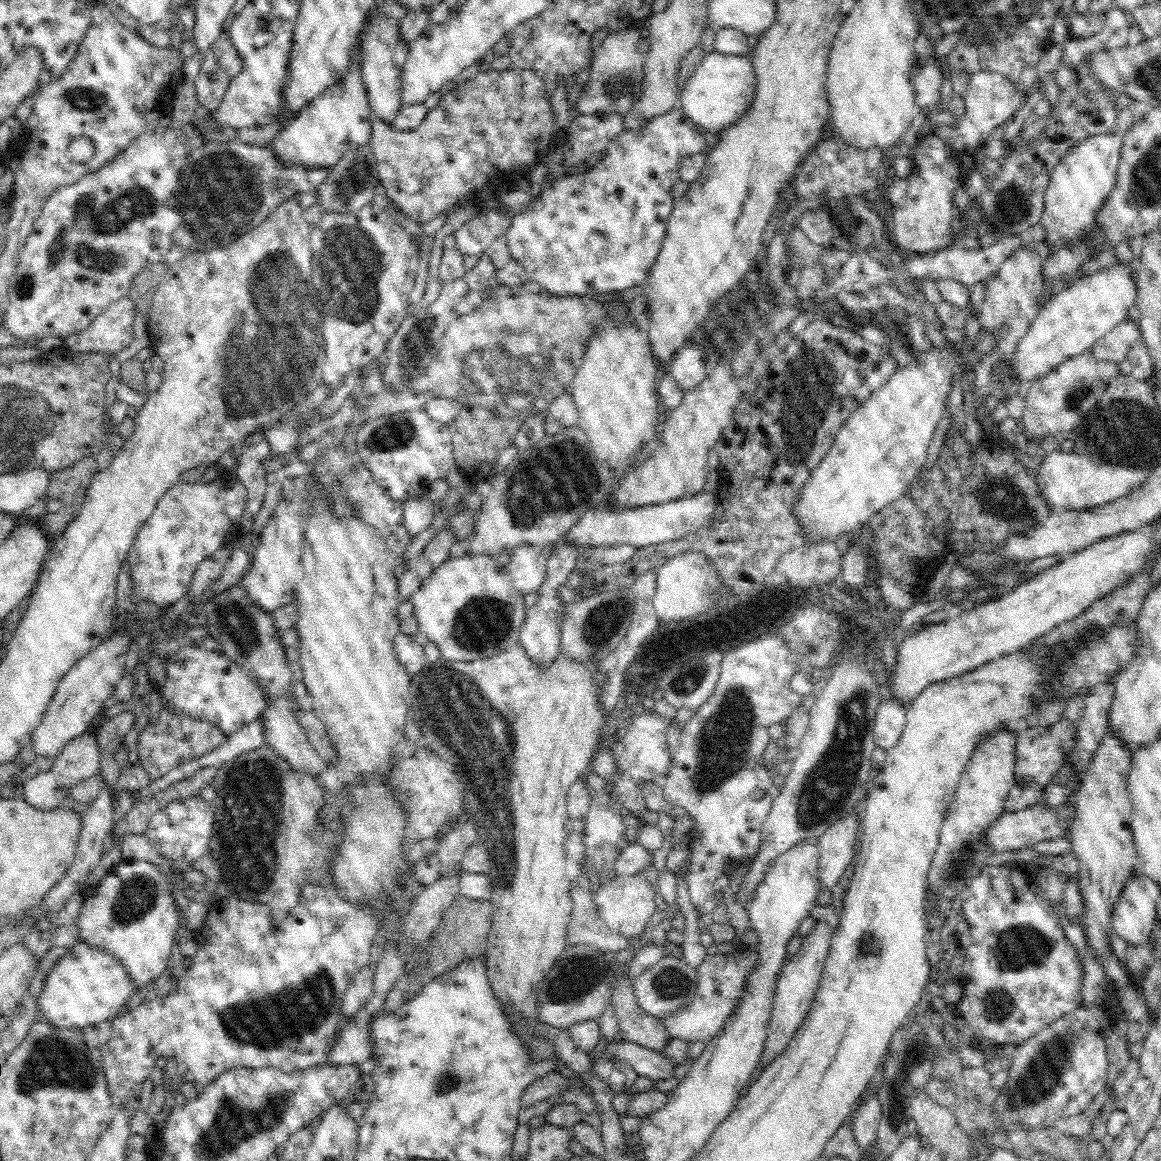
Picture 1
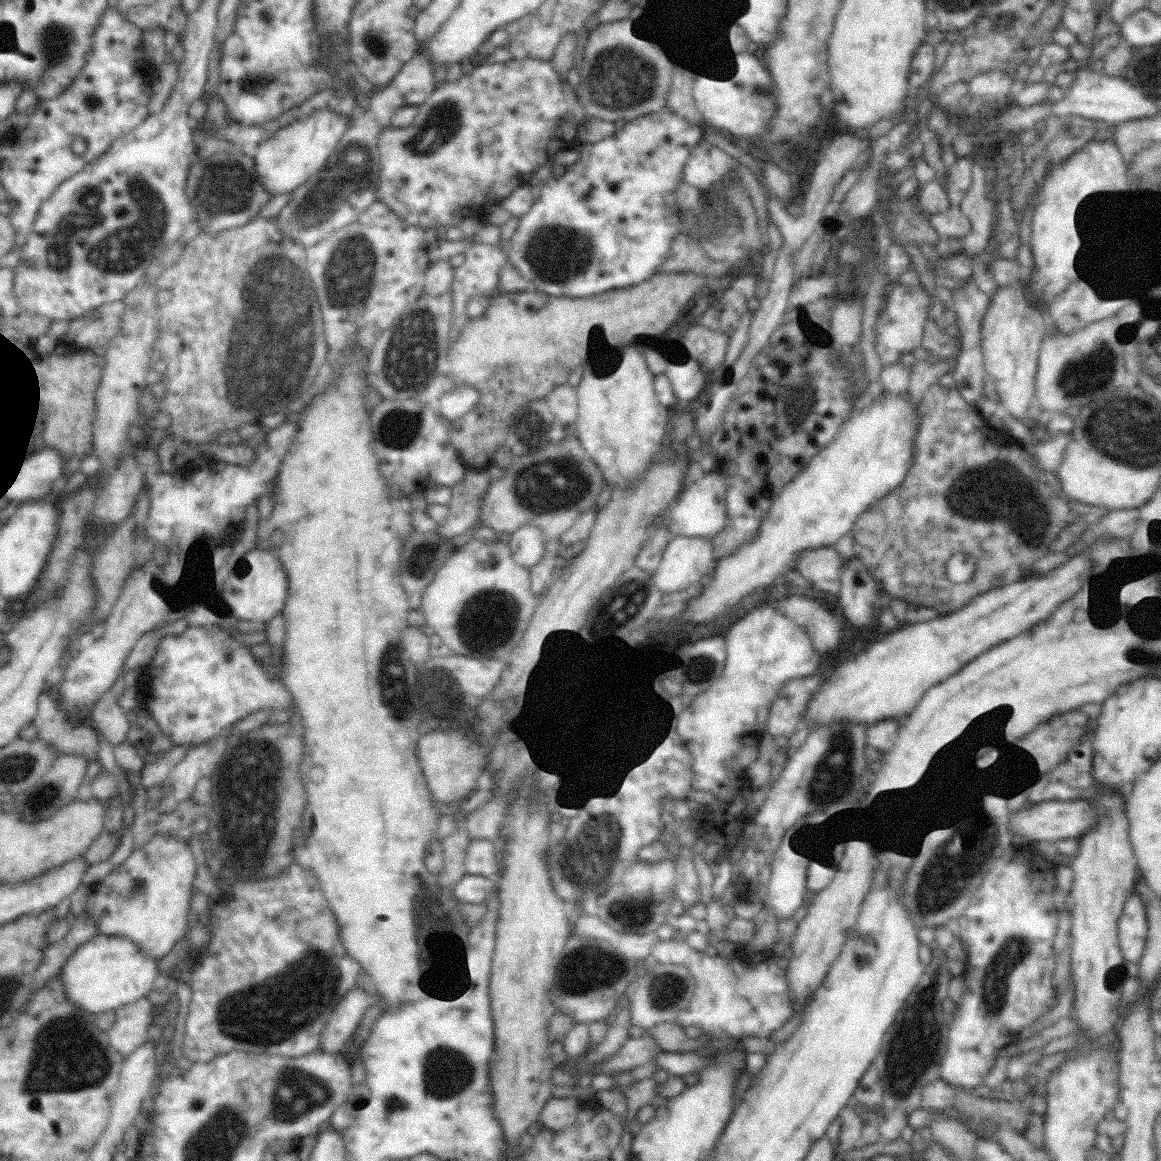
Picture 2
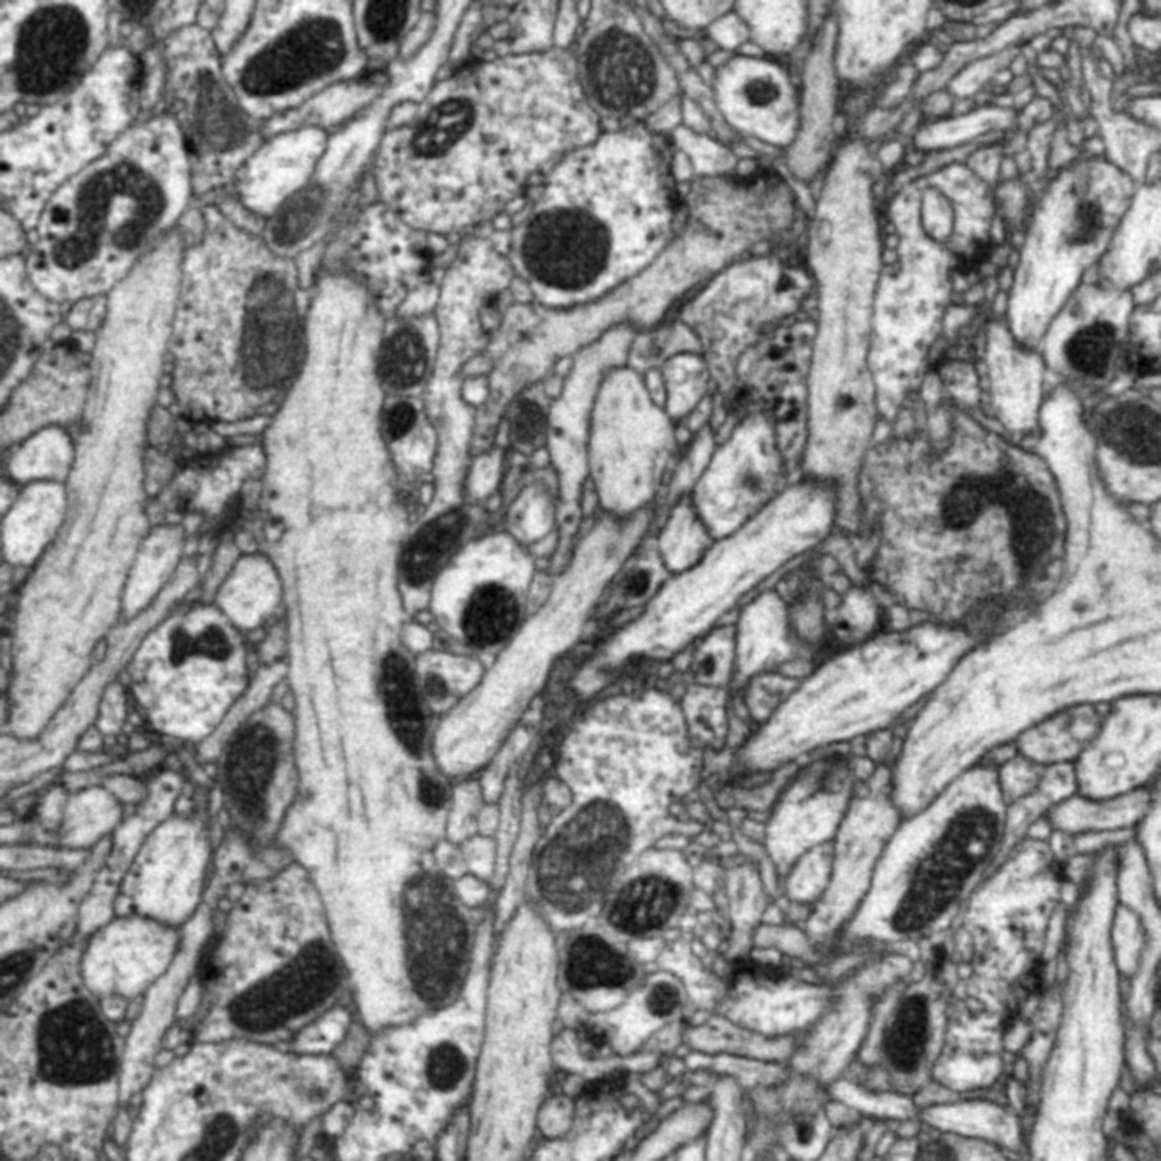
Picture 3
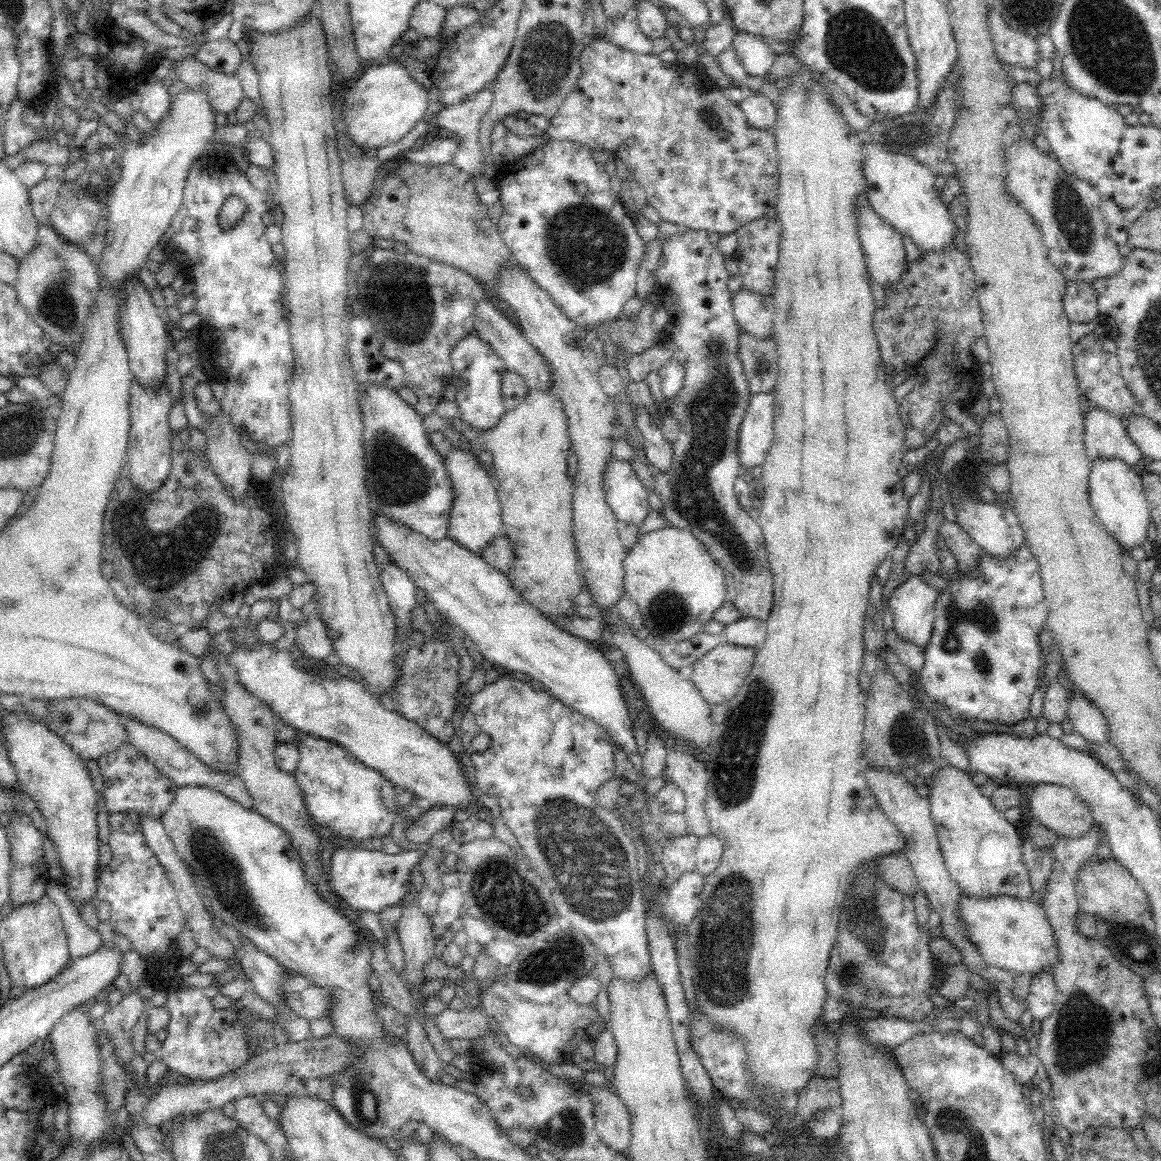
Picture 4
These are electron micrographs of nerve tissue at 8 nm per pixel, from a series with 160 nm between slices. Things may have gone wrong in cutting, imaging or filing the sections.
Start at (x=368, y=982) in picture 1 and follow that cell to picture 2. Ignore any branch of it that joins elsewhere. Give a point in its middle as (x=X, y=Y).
(x=346, y=1015)

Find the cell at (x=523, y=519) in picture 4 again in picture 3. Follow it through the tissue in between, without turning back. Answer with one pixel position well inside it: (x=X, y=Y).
(x=629, y=439)

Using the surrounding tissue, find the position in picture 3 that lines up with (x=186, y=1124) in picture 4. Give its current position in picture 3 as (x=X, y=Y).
(x=974, y=1124)

